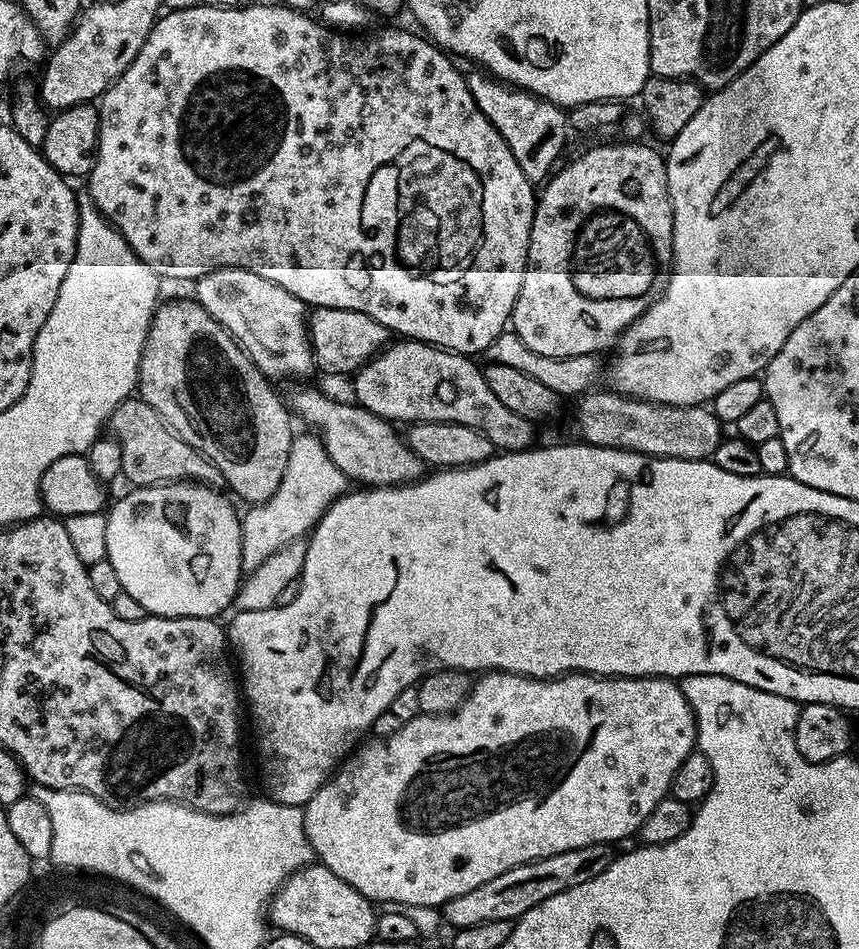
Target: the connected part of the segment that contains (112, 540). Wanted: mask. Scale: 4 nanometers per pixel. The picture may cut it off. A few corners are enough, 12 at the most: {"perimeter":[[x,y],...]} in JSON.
{"perimeter":[[191,482],[133,487],[106,559],[153,616],[219,617],[241,513]]}

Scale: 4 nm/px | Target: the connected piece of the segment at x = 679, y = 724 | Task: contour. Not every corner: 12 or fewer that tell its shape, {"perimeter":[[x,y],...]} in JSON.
{"perimeter":[[485,672],[303,805],[384,906],[635,837],[666,676]]}

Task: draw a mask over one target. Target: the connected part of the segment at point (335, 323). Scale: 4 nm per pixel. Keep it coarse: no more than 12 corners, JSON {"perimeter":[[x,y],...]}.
{"perimeter":[[350,309],[306,323],[315,367],[355,373],[389,343],[386,326]]}

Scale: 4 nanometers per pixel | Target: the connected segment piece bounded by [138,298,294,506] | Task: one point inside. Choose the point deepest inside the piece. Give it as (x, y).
(192, 371)

